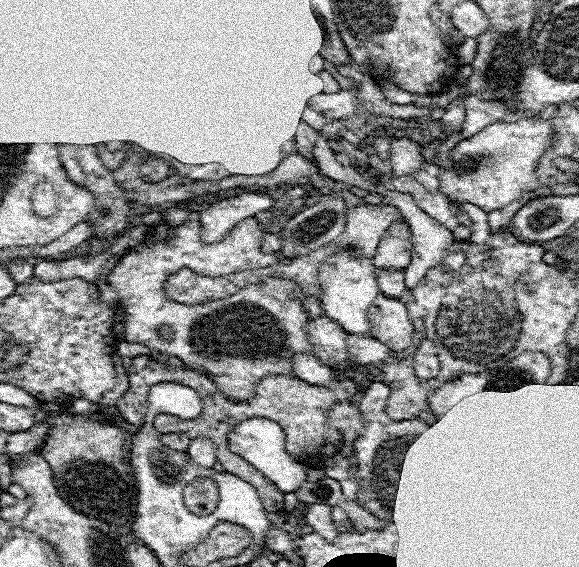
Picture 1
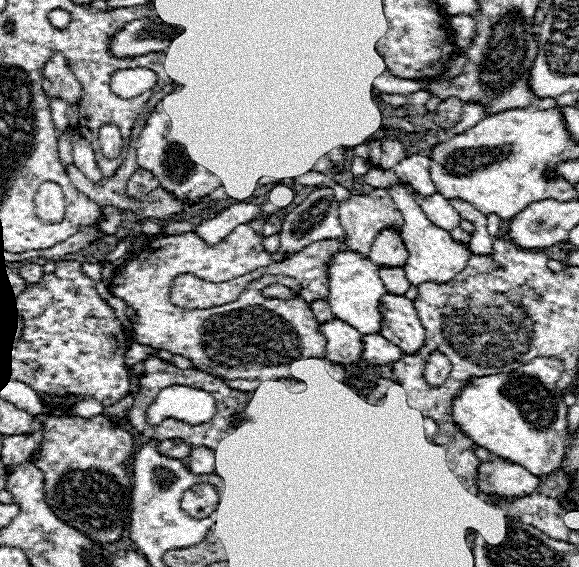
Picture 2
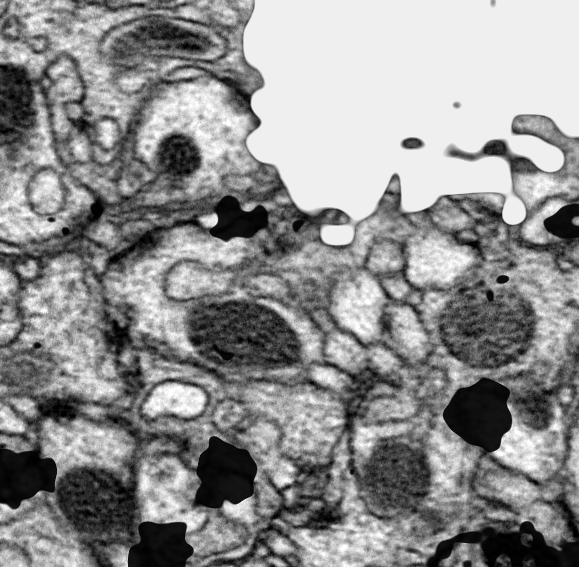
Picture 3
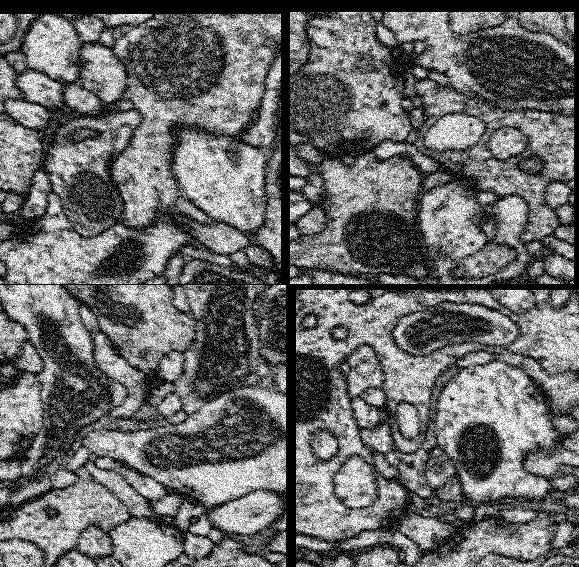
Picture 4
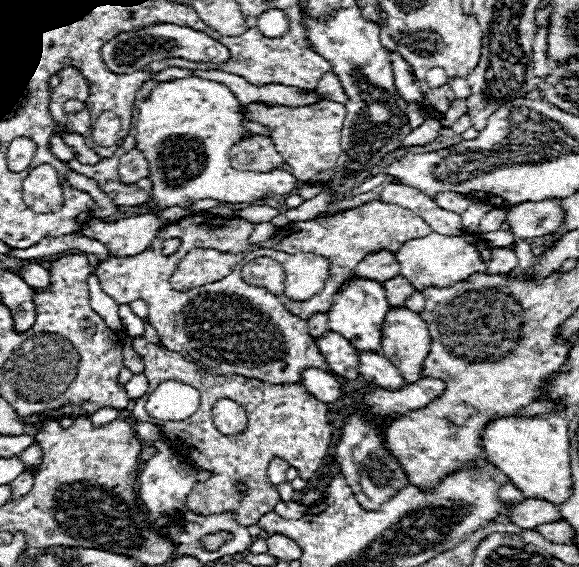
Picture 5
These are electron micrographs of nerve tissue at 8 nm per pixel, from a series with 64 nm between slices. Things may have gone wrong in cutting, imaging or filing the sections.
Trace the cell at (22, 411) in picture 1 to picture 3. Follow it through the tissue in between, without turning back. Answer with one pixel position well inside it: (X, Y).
(0, 414)

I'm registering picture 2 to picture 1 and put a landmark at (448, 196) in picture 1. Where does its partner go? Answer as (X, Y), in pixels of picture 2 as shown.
(443, 193)

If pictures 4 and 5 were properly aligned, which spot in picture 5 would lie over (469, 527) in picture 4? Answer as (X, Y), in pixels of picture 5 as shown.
(167, 224)

